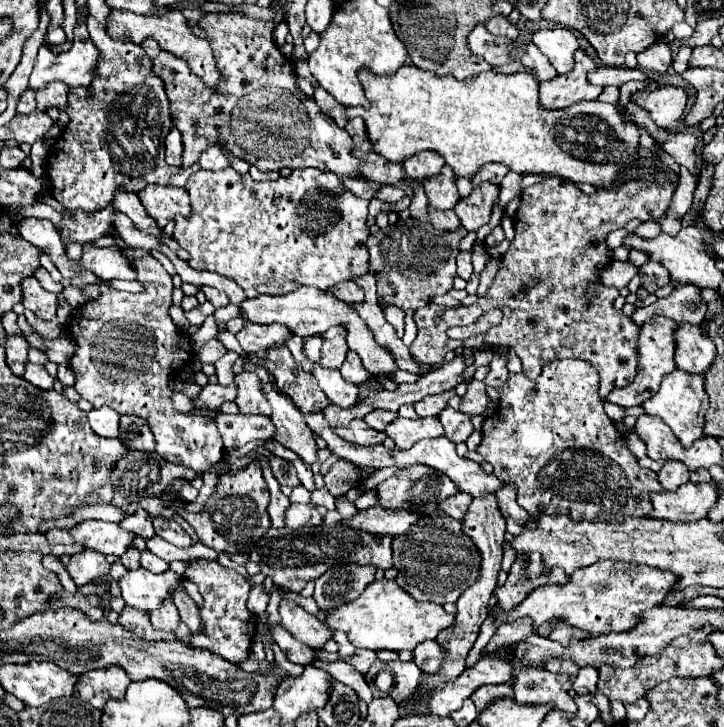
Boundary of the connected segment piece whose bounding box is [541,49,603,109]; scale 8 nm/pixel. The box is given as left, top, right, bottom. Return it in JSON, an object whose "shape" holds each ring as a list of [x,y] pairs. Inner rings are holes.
{"shape":[[[575,51],[575,67],[571,73],[557,75],[541,83],[541,105],[549,109],[565,109],[577,101],[593,101],[601,95],[603,87],[591,85],[587,73],[595,71],[597,63],[583,51]]]}

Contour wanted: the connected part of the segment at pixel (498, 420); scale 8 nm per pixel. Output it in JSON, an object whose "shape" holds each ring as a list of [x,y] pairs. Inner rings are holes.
{"shape":[[[555,359],[543,367],[537,379],[525,379],[523,373],[509,375],[507,383],[499,389],[499,407],[483,421],[483,441],[477,453],[495,467],[495,477],[517,485],[517,503],[531,517],[567,515],[575,521],[621,523],[625,517],[649,517],[653,513],[651,493],[663,491],[657,473],[639,467],[635,455],[627,449],[625,437],[603,411],[603,399],[597,395],[597,387],[599,373],[589,361]]]}

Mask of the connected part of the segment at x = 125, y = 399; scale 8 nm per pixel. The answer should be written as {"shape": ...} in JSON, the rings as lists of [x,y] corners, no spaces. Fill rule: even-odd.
{"shape":[[[151,255],[131,259],[131,265],[137,273],[137,281],[145,287],[141,293],[123,293],[111,289],[109,283],[99,283],[99,299],[81,305],[69,323],[69,333],[77,347],[69,361],[75,373],[75,391],[93,403],[93,407],[109,405],[119,413],[147,419],[155,433],[155,451],[171,463],[201,473],[221,461],[225,453],[219,429],[211,417],[177,413],[171,407],[167,381],[179,373],[193,355],[187,337],[177,331],[169,315],[173,293],[171,275]]]}

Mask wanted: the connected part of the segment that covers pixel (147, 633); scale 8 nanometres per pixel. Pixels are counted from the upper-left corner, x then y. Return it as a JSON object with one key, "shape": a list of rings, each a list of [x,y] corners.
{"shape":[[[125,607],[119,615],[119,625],[125,627],[127,631],[135,633],[141,639],[149,639],[149,641],[173,641],[177,639],[173,633],[161,633],[157,629],[151,627],[149,623],[149,613],[145,611],[133,611],[131,607]]]}

